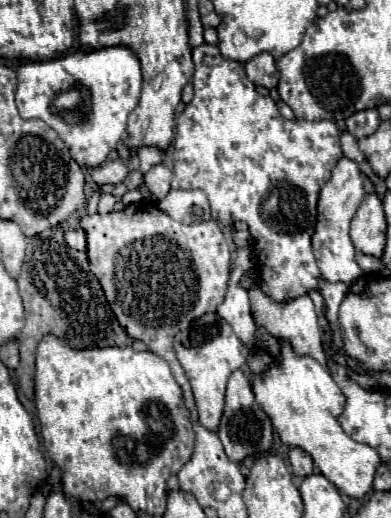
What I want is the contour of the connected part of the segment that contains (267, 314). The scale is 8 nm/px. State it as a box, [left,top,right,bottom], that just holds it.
[247,282,327,366]

